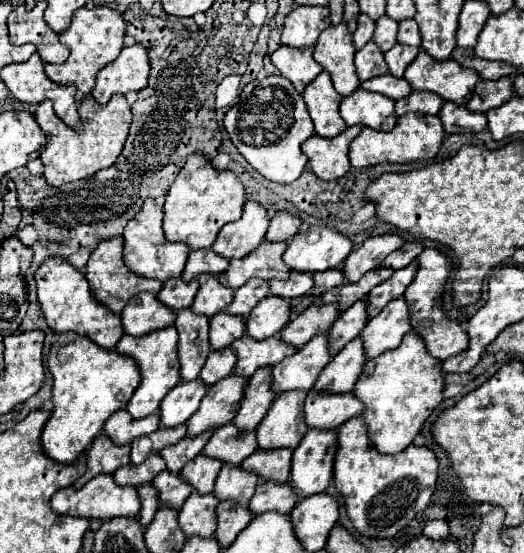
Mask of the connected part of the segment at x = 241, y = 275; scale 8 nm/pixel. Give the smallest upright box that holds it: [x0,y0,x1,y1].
[218,240,290,290]

